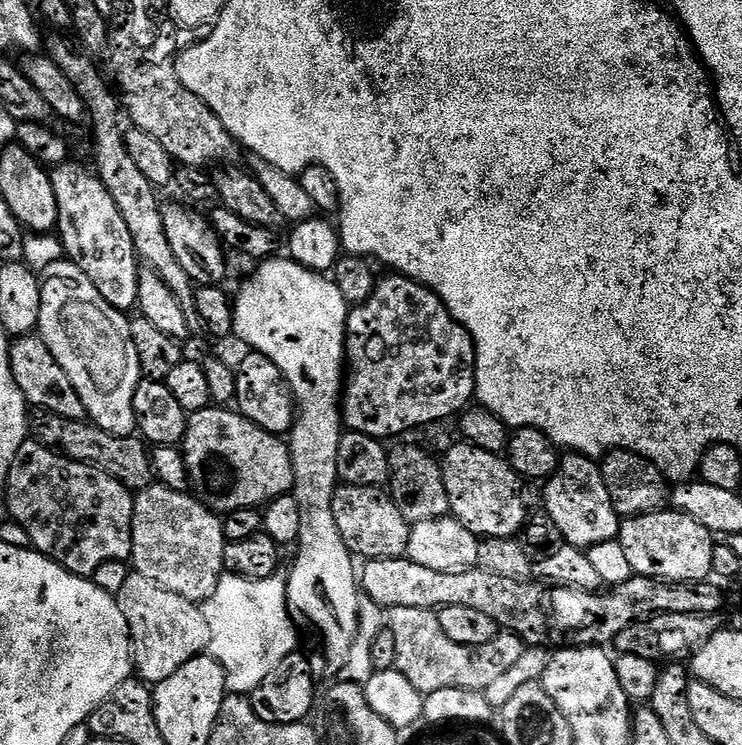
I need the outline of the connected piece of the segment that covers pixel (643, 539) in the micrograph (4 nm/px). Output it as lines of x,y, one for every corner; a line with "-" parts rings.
661,510
629,516
620,525
618,537
622,551
630,561
633,573
649,576
655,580
671,580
673,584
704,582
712,576
713,533
690,518
675,510

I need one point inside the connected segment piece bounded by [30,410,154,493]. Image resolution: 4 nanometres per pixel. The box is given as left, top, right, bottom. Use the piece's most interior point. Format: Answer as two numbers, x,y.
127,458

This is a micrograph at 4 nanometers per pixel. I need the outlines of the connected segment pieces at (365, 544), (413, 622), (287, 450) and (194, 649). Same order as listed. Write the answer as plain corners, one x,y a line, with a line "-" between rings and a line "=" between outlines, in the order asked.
340,484
332,499
332,513
338,526
338,534
342,534
353,557
385,560
398,558
407,553
408,539
412,533
410,524
383,487
=
398,606
387,609
386,616
386,631
394,634
395,669
424,696
446,688
487,693
493,682
502,678
502,674
506,674
506,670
510,670
526,651
525,641
516,633
503,630
486,642
486,646
461,646
444,633
442,626
438,626
436,612
426,608
=
209,406
191,413
182,441
182,451
191,491
211,512
227,514
243,508
260,508
270,500
289,495
294,489
291,447
273,432
262,430
257,424
247,420
239,411
229,410
224,406
=
135,574
128,575
122,590
115,593
115,597
126,618
128,633
132,635
135,675
145,684
149,686
161,684
166,678
170,678
170,674
182,670
186,662
190,662
205,651
208,643
208,629
204,626
201,609
193,601
182,598
178,594
170,594
170,590
162,590
162,586
150,582
150,578
142,578

